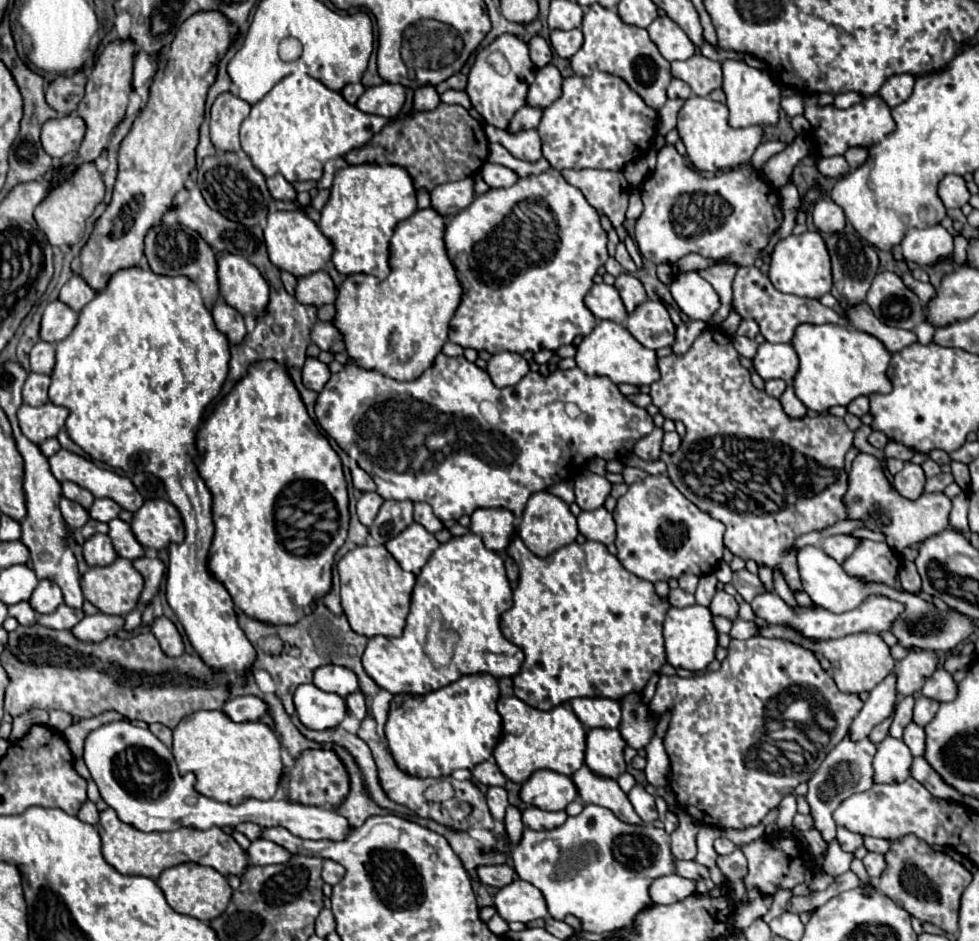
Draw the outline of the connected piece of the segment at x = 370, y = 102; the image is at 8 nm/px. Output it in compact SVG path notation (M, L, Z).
M383 82L379 86L371 86L365 90L365 94L357 100L357 108L367 114L377 116L395 116L401 112L405 104L405 86L403 84L389 84Z

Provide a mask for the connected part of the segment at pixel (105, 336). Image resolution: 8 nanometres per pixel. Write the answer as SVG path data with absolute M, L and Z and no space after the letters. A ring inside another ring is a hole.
M133 266L133 268L125 268L119 270L111 276L111 280L107 282L107 288L103 292L99 292L81 312L79 312L79 322L75 326L75 330L61 342L57 342L57 364L51 376L51 388L49 388L49 400L53 404L65 406L69 410L69 418L65 422L67 434L93 458L99 462L105 462L113 468L121 468L127 476L133 476L137 472L151 472L155 476L159 476L165 484L165 490L169 494L169 500L173 502L173 506L181 512L183 524L185 524L185 540L181 544L171 544L169 546L169 568L167 568L167 602L173 608L173 612L177 614L179 622L185 628L187 638L191 640L193 648L197 650L197 654L213 668L221 668L221 670L231 670L231 672L239 672L239 670L247 670L251 668L251 664L255 662L255 648L251 646L251 642L247 640L247 636L243 634L243 630L237 624L237 612L233 608L233 600L227 594L225 586L221 582L217 582L213 578L213 574L207 570L207 558L209 558L209 546L211 546L211 538L213 538L213 520L211 520L211 494L205 486L205 482L199 478L197 472L197 446L195 446L195 438L197 438L197 430L201 424L201 416L205 406L219 394L227 372L229 372L229 340L223 332L217 330L215 320L209 312L209 308L203 304L201 292L195 286L195 282L191 282L187 276L161 276L155 274L153 270L143 270L141 266Z

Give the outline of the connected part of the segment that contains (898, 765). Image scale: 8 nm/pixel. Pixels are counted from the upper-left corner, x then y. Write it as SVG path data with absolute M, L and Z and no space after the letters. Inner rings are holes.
M887 736L877 744L877 754L873 760L875 782L879 784L899 784L911 776L911 752L903 740Z

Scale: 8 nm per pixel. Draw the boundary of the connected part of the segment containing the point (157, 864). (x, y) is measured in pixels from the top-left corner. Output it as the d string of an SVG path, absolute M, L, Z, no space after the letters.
M107 808L101 812L101 820L97 826L97 832L103 840L103 856L105 860L121 874L135 874L135 876L147 876L157 880L163 870L195 862L201 866L215 868L219 874L235 874L243 876L247 870L247 850L243 850L233 836L225 834L219 826L213 826L209 830L191 830L191 828L179 828L173 832L139 832L129 824L119 822L119 816L115 810Z

